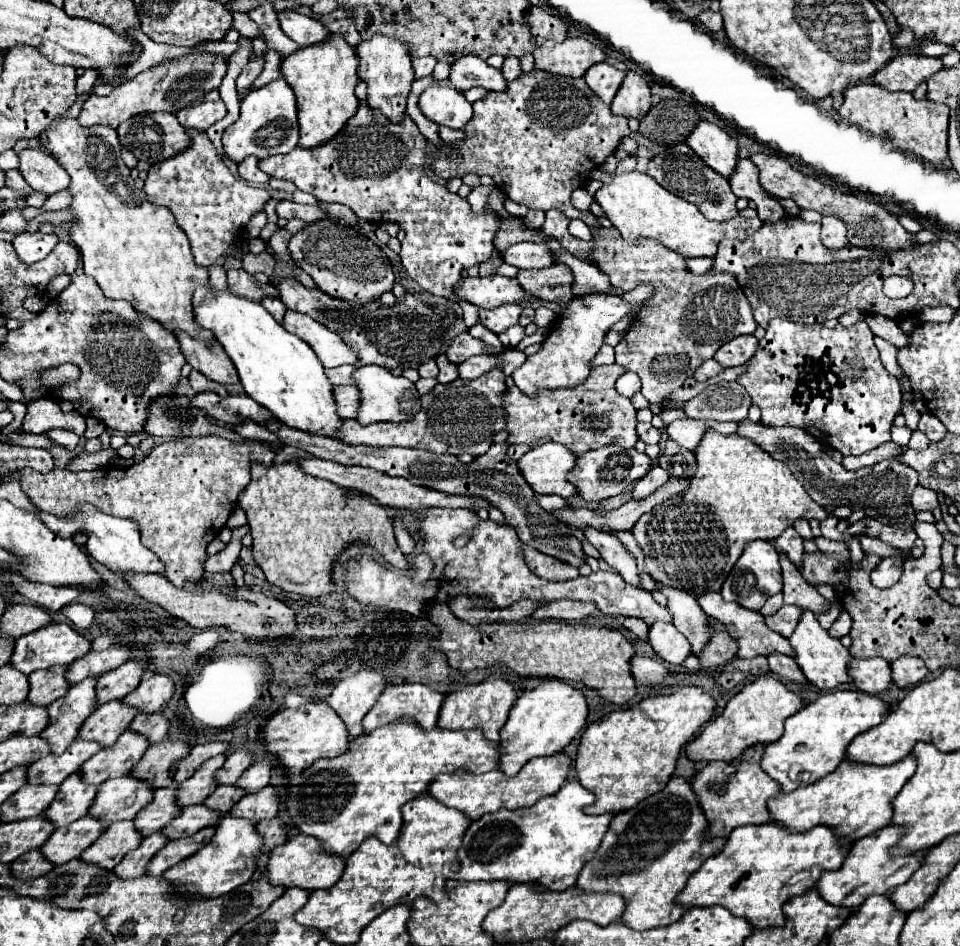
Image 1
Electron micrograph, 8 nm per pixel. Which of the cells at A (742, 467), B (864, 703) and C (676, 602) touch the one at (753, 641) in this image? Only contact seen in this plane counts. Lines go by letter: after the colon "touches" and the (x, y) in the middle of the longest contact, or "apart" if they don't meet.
A: touches (707, 591)
B: apart
C: touches (701, 607)

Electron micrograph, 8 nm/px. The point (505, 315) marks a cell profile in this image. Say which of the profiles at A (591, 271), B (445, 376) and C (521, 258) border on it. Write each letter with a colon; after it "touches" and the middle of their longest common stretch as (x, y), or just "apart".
A: apart
B: apart
C: apart

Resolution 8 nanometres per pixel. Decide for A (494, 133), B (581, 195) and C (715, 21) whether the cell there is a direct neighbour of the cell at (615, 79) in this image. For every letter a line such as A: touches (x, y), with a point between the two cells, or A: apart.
A: touches (594, 92)
B: apart
C: apart

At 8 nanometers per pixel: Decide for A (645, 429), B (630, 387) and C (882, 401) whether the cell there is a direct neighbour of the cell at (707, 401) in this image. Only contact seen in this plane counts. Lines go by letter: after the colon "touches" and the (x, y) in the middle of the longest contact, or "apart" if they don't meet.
A: apart
B: apart
C: touches (745, 390)

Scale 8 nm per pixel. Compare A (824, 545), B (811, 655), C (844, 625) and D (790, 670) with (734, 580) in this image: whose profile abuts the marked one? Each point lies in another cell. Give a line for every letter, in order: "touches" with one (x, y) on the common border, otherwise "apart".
A: apart
B: apart
C: apart
D: apart

